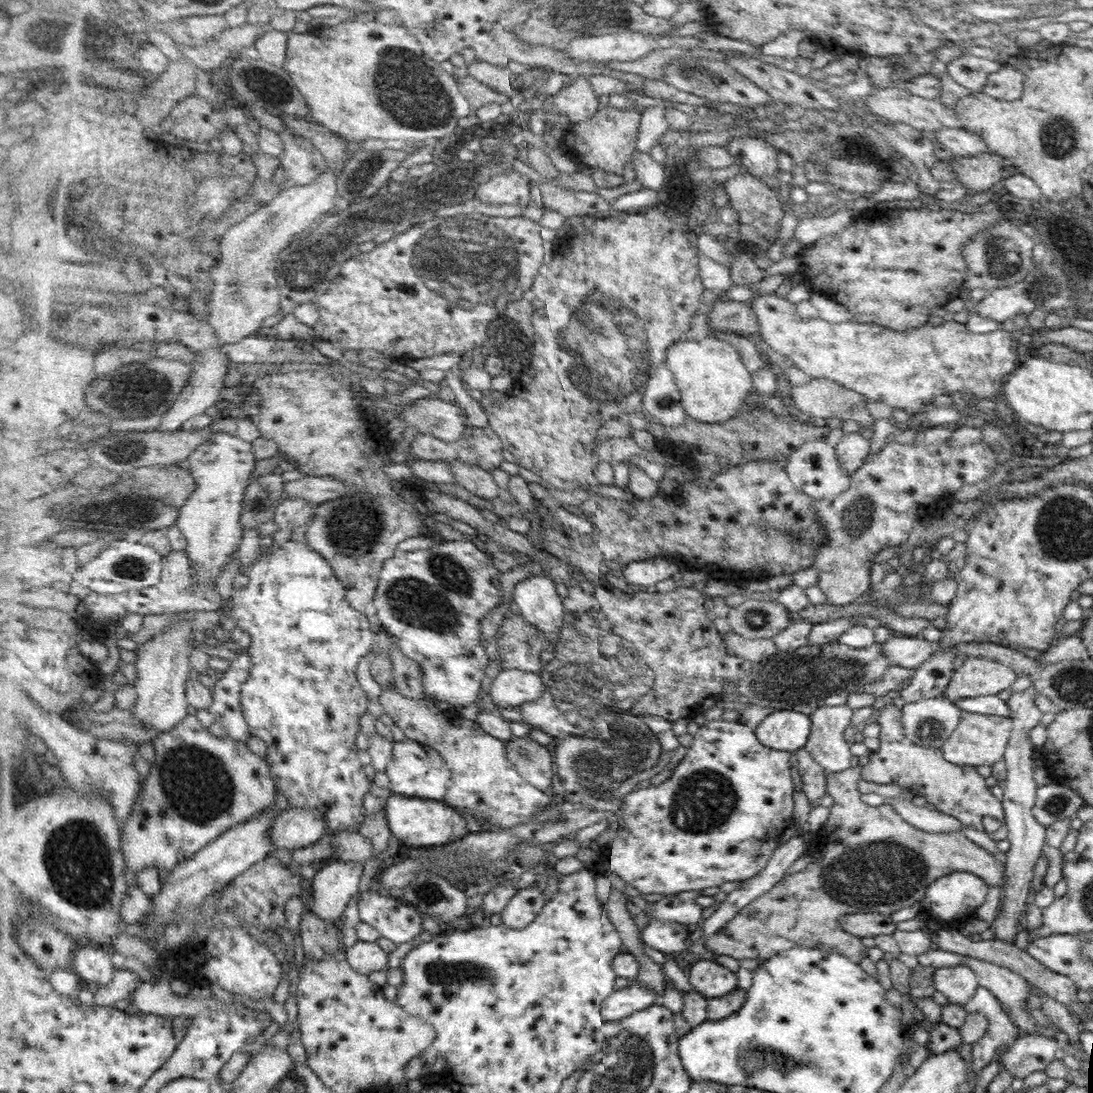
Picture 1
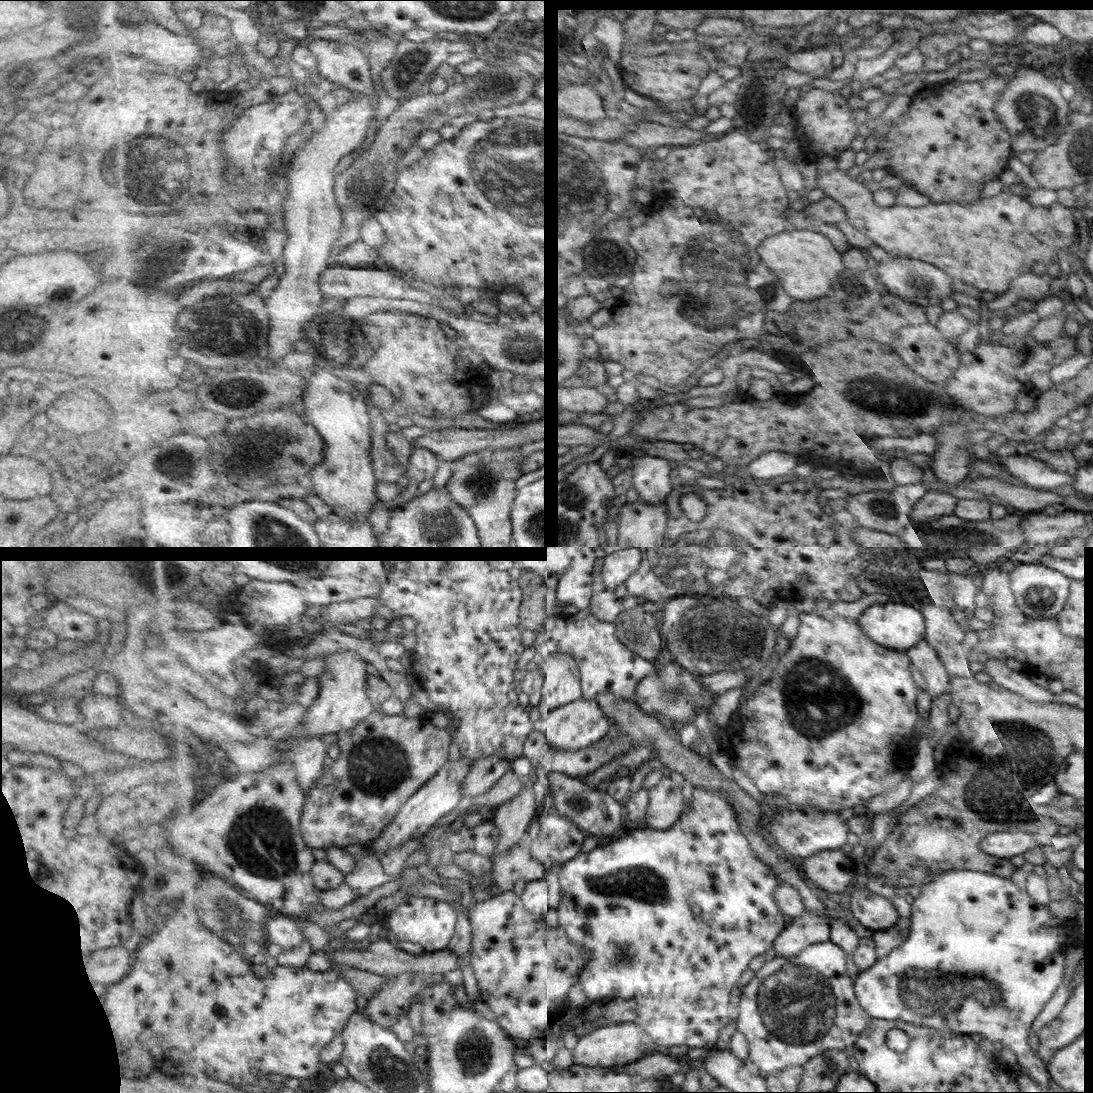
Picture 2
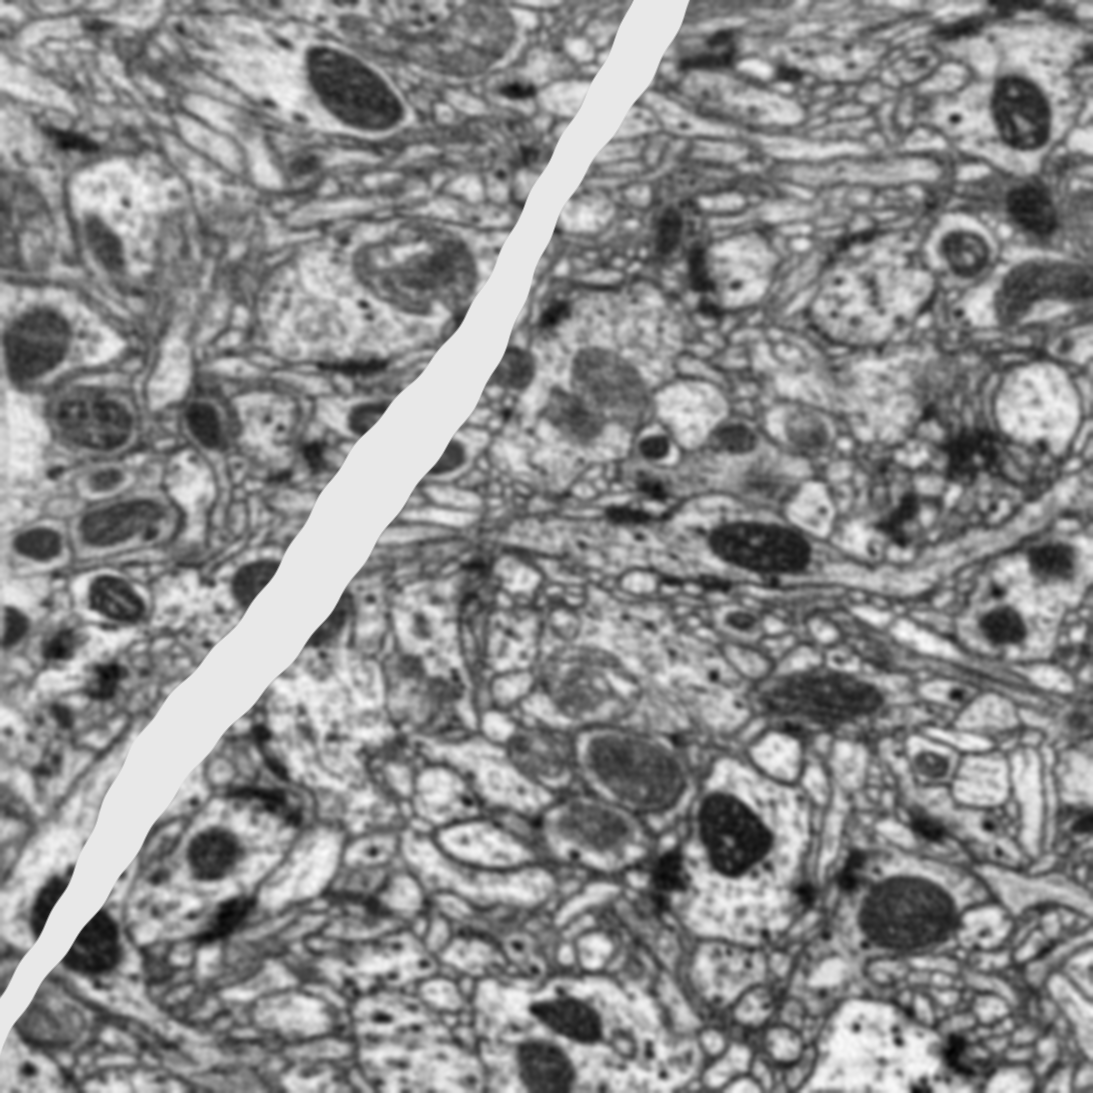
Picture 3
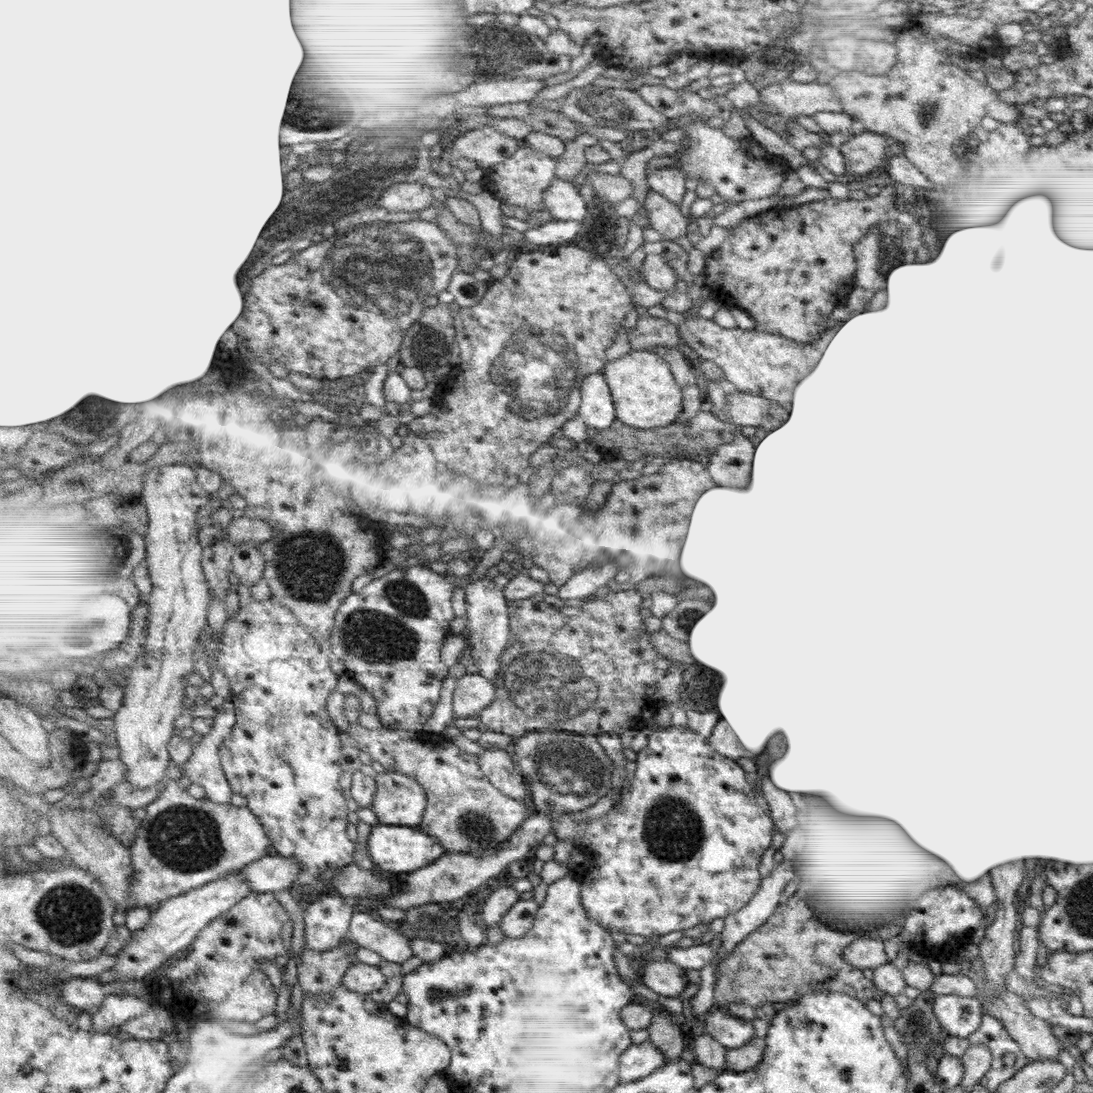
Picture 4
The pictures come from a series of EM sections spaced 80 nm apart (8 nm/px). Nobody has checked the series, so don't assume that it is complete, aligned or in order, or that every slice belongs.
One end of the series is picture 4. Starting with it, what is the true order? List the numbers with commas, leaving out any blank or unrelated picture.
4, 1, 2, 3

